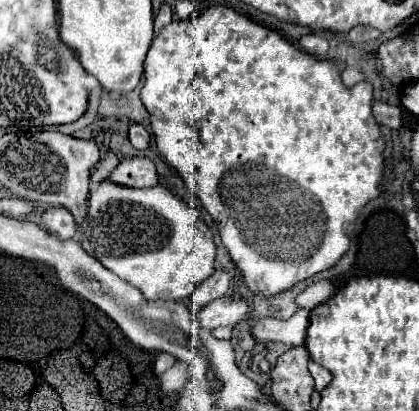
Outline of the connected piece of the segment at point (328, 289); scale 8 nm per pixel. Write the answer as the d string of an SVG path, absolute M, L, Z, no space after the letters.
M315 281L313 285L305 287L297 297L295 303L303 309L313 309L319 303L325 303L335 293L335 287L331 281Z

